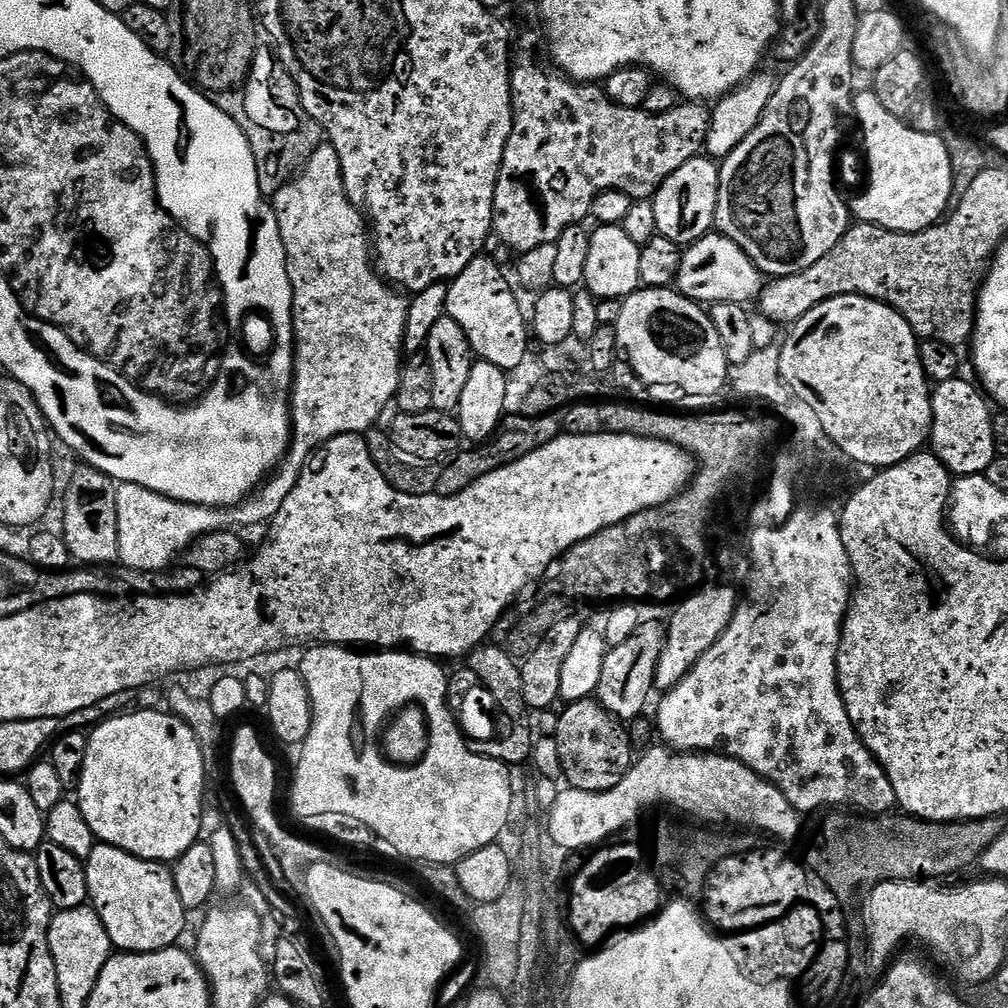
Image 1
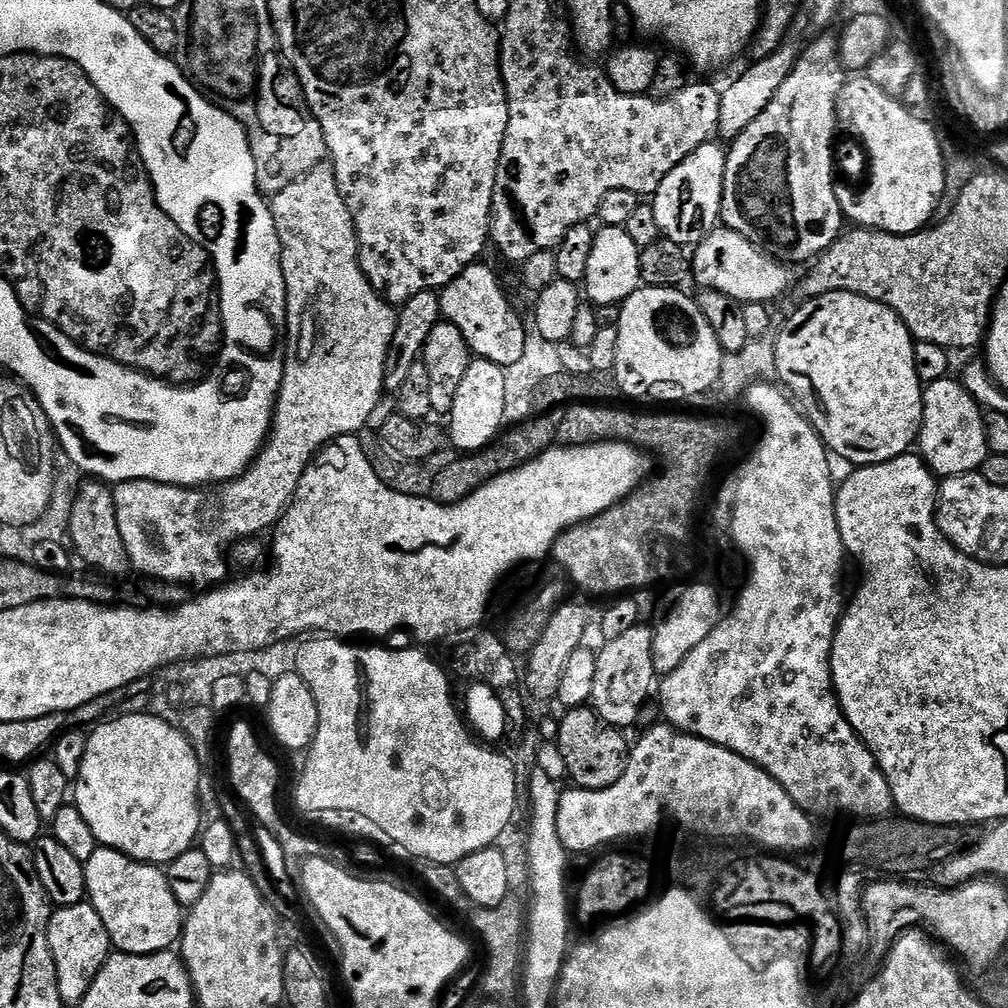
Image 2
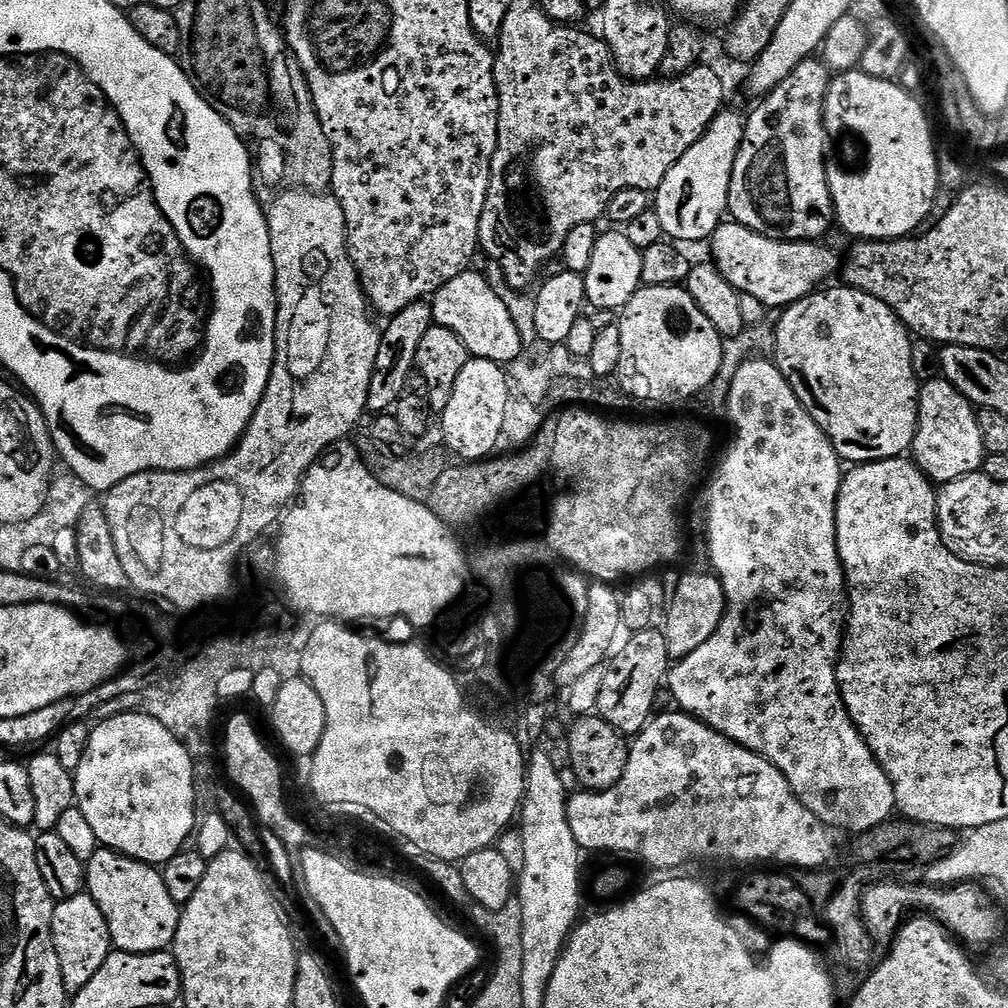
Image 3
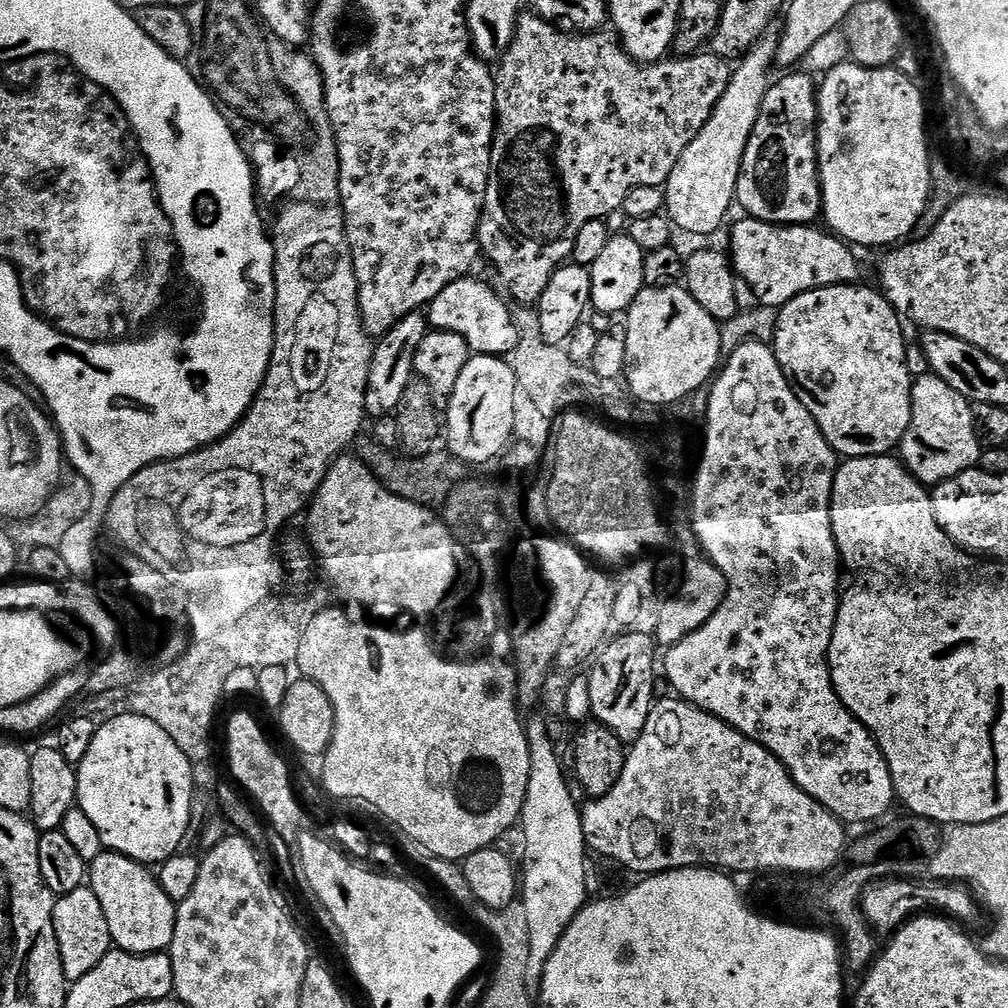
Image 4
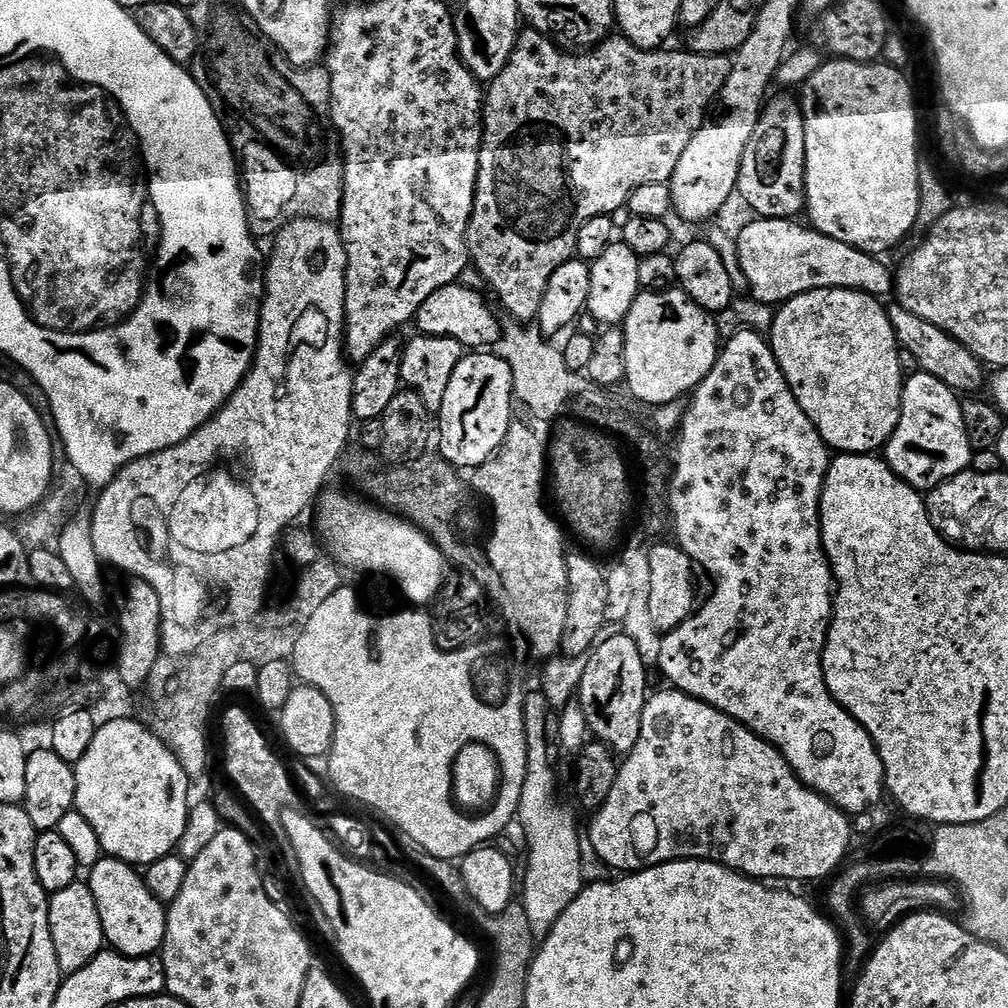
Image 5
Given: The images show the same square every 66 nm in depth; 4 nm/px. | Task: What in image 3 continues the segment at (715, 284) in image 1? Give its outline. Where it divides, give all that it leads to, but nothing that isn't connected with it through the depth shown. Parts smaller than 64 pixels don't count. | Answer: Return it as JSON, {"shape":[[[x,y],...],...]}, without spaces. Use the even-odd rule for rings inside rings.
{"shape":[[[722,222],[716,227],[716,232],[710,237],[710,245],[712,244],[712,256],[710,256],[711,263],[715,264],[716,269],[719,270],[722,278],[726,278],[726,282],[730,282],[730,286],[737,288],[743,295],[750,298],[758,298],[758,302],[764,304],[765,309],[785,309],[789,304],[798,302],[803,296],[810,296],[813,292],[817,291],[832,275],[837,275],[838,269],[841,267],[841,257],[836,257],[830,249],[827,248],[827,243],[824,242],[809,242],[806,240],[772,240],[769,236],[758,234],[754,230],[750,230],[746,226],[737,224],[735,222]]]}

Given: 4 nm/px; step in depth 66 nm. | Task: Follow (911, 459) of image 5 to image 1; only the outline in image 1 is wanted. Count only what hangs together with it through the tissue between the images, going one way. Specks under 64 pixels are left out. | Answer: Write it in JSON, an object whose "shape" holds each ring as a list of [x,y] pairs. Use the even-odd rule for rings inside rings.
{"shape":[[[957,378],[950,382],[942,382],[931,389],[930,451],[948,467],[953,477],[981,475],[986,470],[986,466],[990,466],[990,462],[994,462],[997,456],[992,425],[993,409],[985,393],[971,379],[970,381],[964,379]]]}

